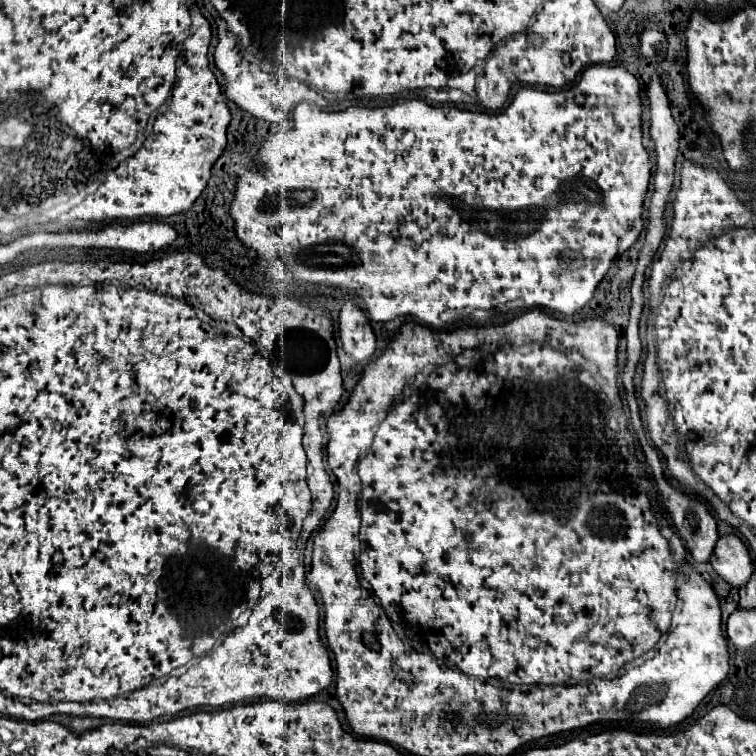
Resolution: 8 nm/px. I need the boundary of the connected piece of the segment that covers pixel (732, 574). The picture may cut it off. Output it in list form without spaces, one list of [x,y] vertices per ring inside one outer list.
[[[735,534],[719,536],[715,544],[715,552],[709,558],[713,570],[733,586],[743,586],[753,572],[749,550],[743,540]]]

